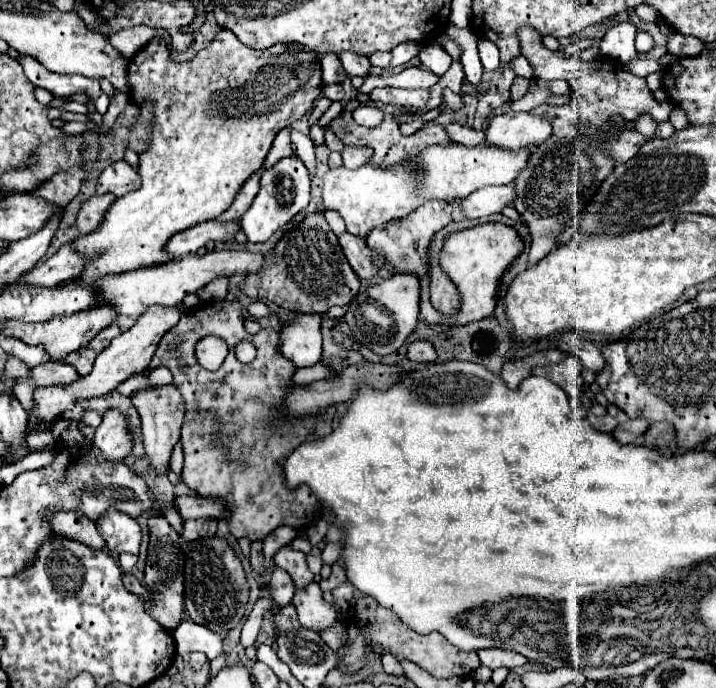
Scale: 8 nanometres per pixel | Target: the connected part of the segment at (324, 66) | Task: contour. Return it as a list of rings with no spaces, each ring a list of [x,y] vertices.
[[[335,53],[321,55],[321,73],[323,73],[323,83],[341,83],[347,75]]]

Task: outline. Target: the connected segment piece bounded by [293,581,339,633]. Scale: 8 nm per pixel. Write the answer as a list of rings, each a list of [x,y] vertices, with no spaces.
[[[315,581],[301,591],[295,591],[293,605],[299,613],[301,625],[305,629],[313,629],[317,633],[333,627],[333,623],[339,617],[337,609],[321,597],[321,589]]]

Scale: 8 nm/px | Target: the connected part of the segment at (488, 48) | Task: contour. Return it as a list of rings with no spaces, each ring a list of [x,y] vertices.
[[[481,39],[481,43],[479,43],[479,57],[481,57],[483,69],[487,69],[487,71],[495,71],[501,65],[499,49],[489,39]]]

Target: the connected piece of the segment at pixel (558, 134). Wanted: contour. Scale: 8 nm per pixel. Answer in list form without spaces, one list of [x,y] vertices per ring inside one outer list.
[[[525,27],[519,31],[521,41],[521,55],[529,59],[529,63],[535,67],[535,77],[543,81],[553,79],[569,79],[571,85],[571,99],[569,103],[561,107],[541,105],[535,107],[531,113],[549,117],[553,123],[553,137],[549,137],[543,145],[537,147],[537,151],[531,155],[527,169],[515,179],[517,199],[513,207],[523,215],[533,243],[529,251],[529,265],[539,263],[551,249],[555,241],[555,233],[563,229],[571,219],[575,221],[577,213],[583,211],[585,203],[591,199],[591,195],[597,191],[597,187],[603,183],[603,179],[613,171],[615,161],[607,155],[603,155],[599,149],[589,145],[585,137],[579,133],[579,125],[587,127],[601,127],[601,129],[621,129],[609,121],[609,115],[621,115],[623,119],[637,119],[639,115],[651,115],[657,123],[667,121],[673,105],[657,103],[651,89],[647,87],[647,81],[641,77],[635,77],[623,69],[613,71],[613,65],[607,65],[607,59],[593,59],[593,61],[581,61],[581,57],[575,59],[563,59],[559,51],[549,51],[541,43],[541,35],[537,31]]]

